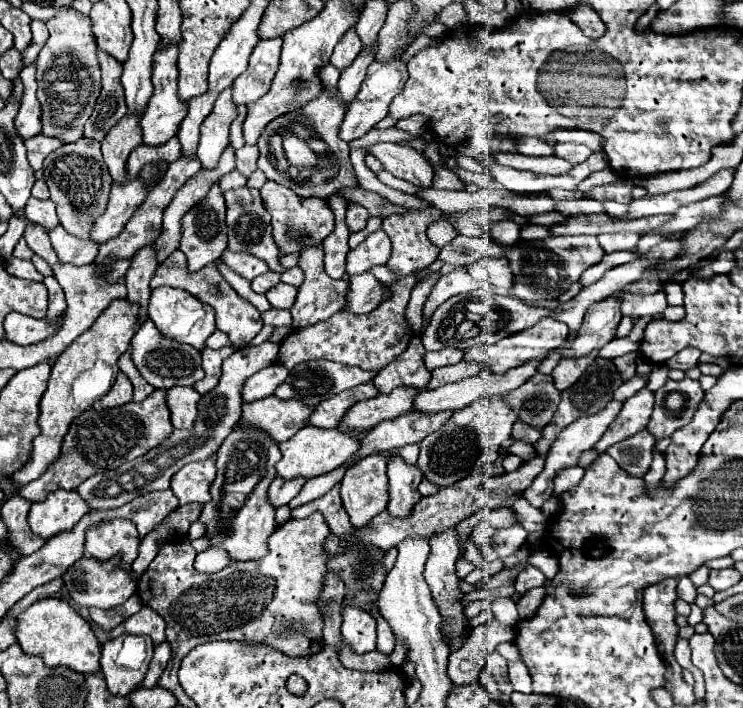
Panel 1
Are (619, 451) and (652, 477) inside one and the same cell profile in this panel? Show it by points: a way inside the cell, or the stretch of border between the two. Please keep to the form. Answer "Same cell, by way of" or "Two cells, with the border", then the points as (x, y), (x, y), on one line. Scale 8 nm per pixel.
Two cells, with the border (644, 478), (646, 476), (646, 473), (648, 473), (648, 471), (650, 470), (653, 461), (653, 450), (656, 449)

